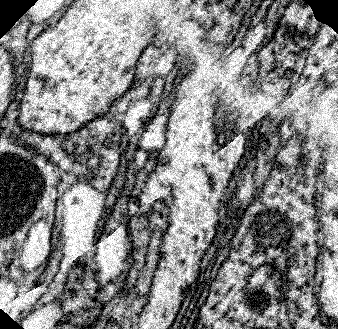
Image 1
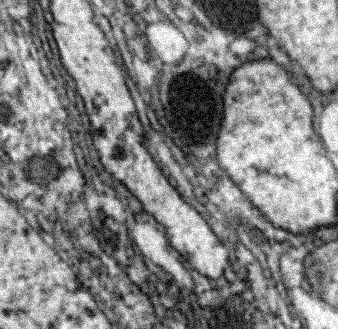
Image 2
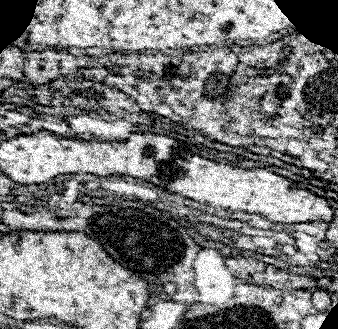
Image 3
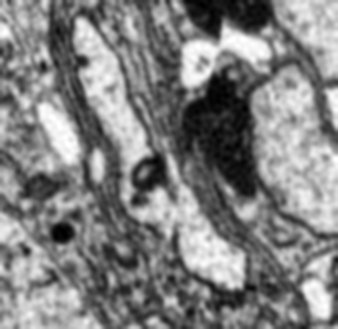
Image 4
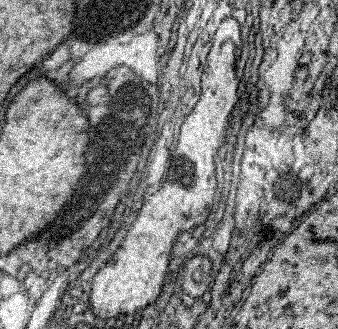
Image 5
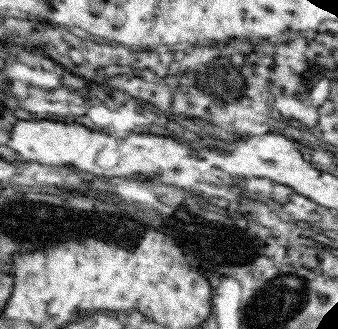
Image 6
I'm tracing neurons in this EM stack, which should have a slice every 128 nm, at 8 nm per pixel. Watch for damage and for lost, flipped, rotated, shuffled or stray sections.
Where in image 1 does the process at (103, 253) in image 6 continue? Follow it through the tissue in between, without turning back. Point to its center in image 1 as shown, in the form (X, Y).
(83, 60)

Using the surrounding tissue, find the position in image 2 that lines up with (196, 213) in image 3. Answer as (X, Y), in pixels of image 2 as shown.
(135, 82)

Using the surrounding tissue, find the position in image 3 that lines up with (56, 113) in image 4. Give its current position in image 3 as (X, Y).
(268, 137)

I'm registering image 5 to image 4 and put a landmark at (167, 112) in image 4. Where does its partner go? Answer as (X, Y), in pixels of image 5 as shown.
(163, 105)

